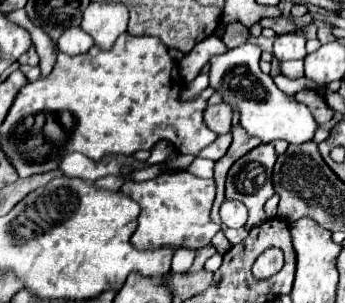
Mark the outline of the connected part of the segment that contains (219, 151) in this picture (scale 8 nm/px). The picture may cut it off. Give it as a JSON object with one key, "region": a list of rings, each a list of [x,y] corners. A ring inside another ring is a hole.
{"region":[[[230,133],[218,135],[218,139],[216,139],[214,143],[210,143],[208,147],[204,147],[204,149],[198,153],[198,157],[210,159],[210,161],[218,161],[218,159],[222,159],[222,157],[226,155],[226,151],[228,151],[228,147],[230,147],[230,141],[232,141],[232,135],[230,135]]]}

